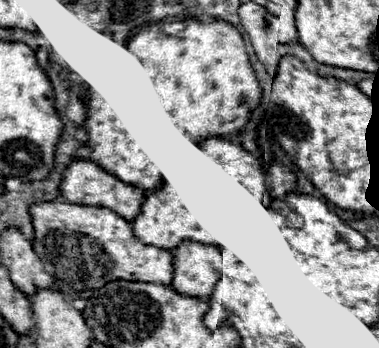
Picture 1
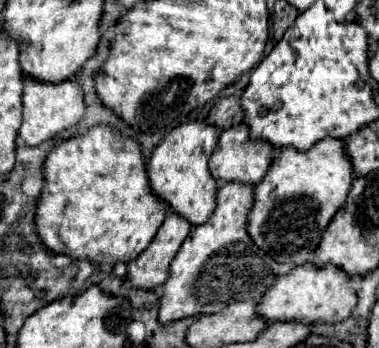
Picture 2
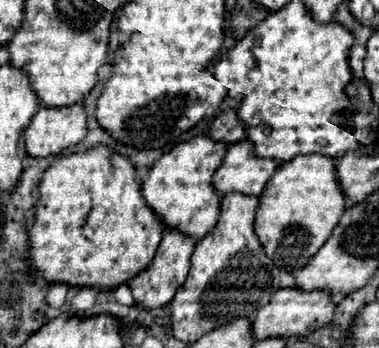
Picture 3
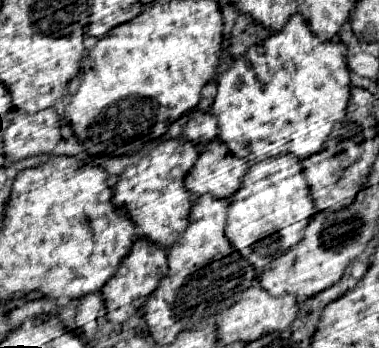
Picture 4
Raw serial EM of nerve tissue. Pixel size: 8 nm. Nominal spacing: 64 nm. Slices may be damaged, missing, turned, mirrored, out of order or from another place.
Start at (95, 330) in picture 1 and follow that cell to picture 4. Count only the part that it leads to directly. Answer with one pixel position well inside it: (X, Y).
(269, 215)

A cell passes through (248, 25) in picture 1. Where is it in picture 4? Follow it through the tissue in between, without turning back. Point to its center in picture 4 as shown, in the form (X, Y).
(29, 135)

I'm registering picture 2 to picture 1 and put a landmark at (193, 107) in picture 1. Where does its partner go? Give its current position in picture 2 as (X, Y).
(125, 186)

